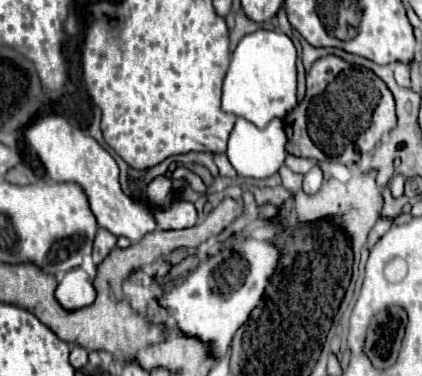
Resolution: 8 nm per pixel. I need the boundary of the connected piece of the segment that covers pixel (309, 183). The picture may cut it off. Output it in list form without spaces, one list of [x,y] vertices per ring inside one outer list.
[[[313,167],[303,179],[303,191],[307,195],[313,195],[313,193],[317,193],[321,189],[321,185],[323,185],[323,173],[321,173],[319,167]]]

